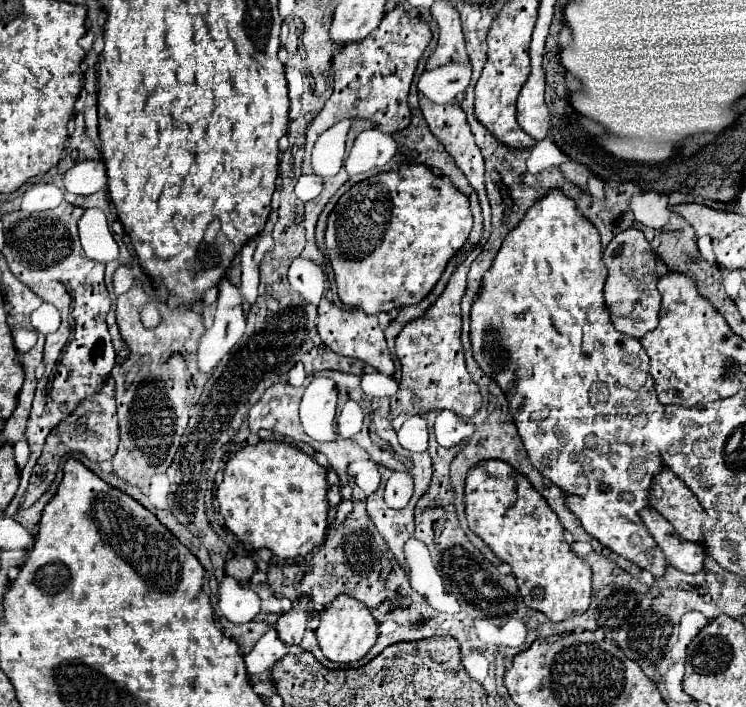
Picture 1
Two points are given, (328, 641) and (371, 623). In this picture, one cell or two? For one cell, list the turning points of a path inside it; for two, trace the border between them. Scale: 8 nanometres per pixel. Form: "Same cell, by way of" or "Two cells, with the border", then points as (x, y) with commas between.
Same cell, by way of (332, 642), (342, 635)

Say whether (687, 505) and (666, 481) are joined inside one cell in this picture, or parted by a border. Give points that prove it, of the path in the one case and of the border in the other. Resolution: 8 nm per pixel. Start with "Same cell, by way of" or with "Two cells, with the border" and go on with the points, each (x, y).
Same cell, by way of (669, 487)

